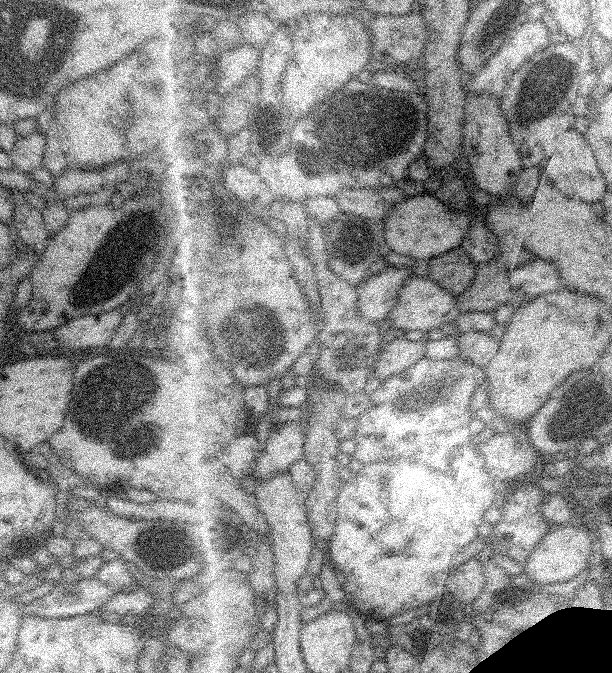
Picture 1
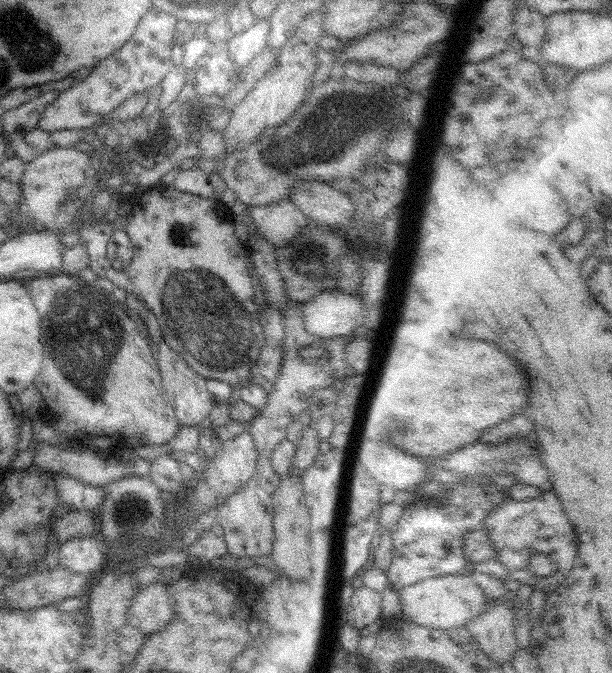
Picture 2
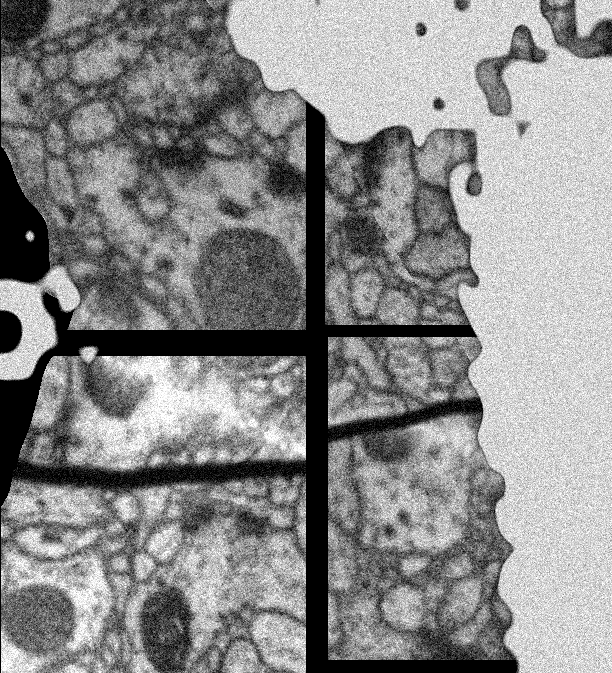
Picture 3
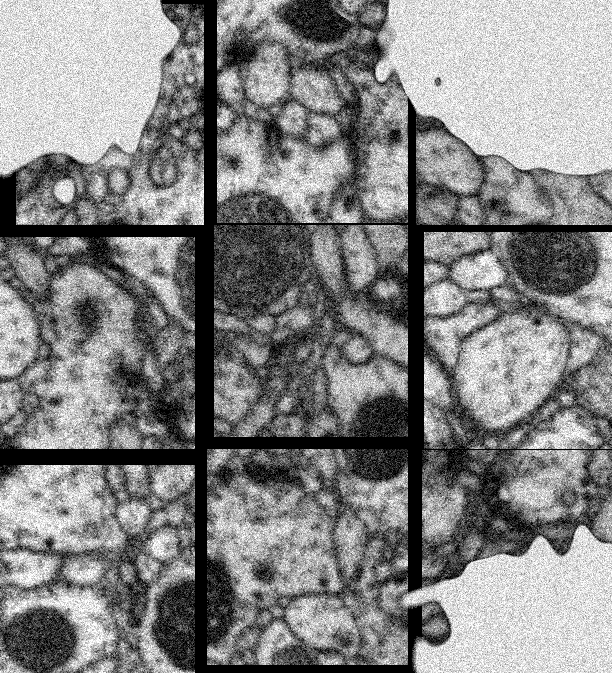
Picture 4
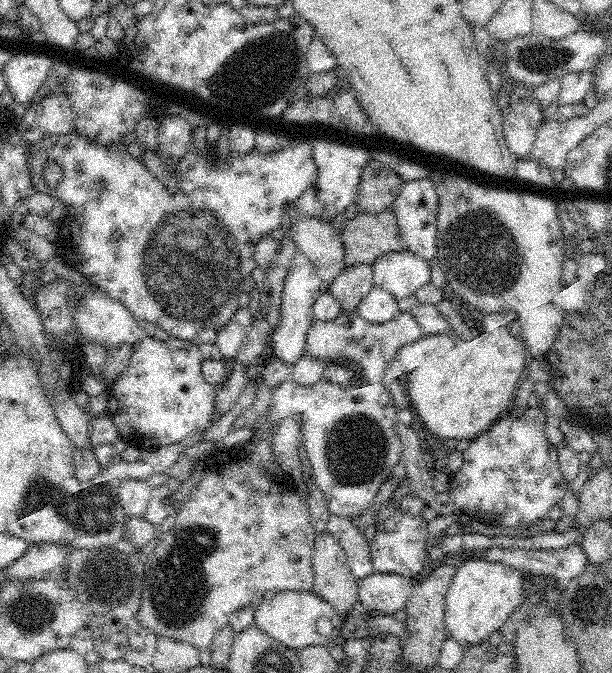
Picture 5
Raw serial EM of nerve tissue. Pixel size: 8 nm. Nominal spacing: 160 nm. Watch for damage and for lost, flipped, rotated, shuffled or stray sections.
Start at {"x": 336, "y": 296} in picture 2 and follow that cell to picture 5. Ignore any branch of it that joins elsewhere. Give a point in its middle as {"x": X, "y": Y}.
{"x": 301, "y": 289}

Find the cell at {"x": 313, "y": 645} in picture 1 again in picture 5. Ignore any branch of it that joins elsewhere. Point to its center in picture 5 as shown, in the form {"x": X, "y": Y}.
{"x": 292, "y": 618}

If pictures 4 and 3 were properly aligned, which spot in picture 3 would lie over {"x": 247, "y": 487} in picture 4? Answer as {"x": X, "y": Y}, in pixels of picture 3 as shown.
{"x": 235, "y": 509}

